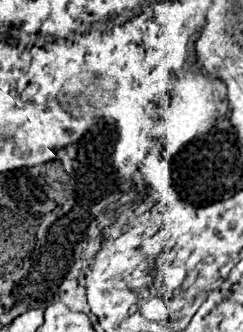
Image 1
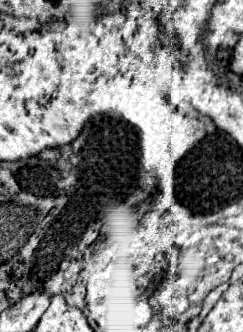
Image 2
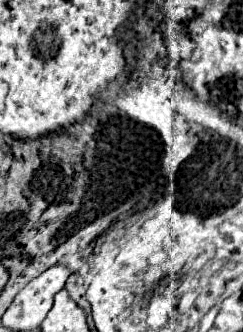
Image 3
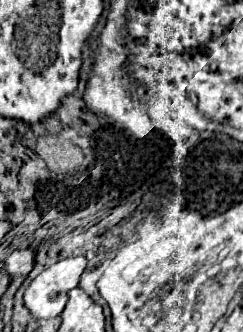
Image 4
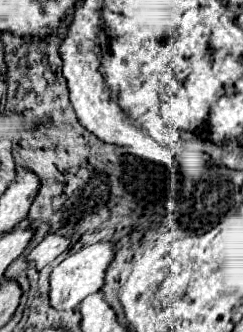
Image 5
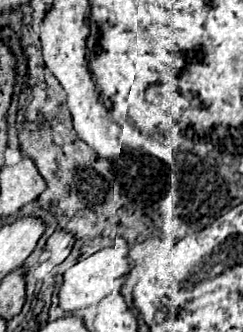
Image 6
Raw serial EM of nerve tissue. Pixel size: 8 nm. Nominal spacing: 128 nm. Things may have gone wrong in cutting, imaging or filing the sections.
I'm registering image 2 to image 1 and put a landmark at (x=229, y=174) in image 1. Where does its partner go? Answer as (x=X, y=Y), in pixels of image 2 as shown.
(x=233, y=179)

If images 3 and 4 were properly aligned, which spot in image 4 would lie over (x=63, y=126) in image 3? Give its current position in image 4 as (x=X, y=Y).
(x=56, y=132)

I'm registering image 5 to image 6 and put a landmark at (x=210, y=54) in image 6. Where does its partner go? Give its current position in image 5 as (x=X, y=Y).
(x=210, y=60)

